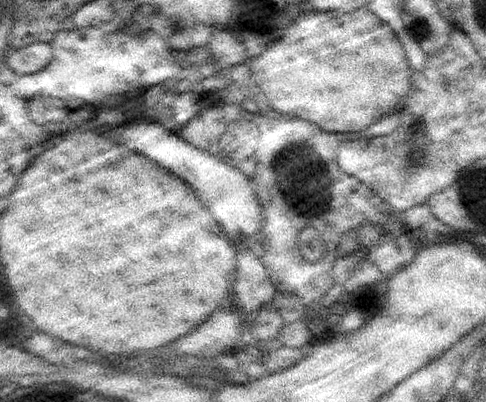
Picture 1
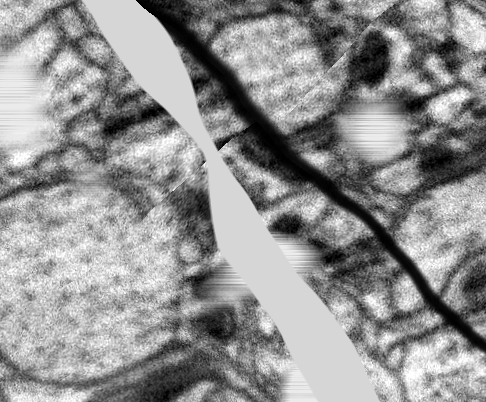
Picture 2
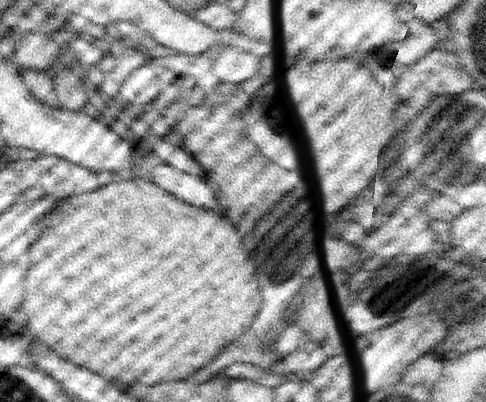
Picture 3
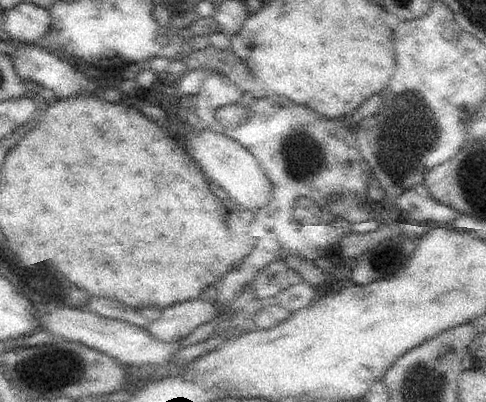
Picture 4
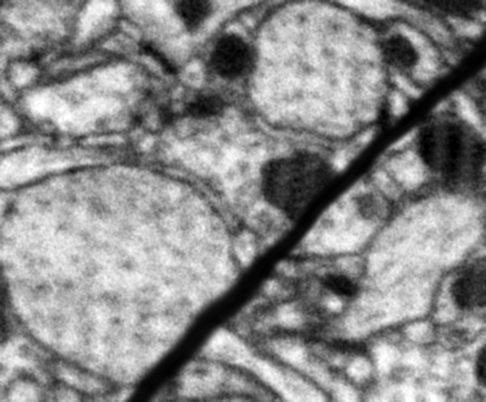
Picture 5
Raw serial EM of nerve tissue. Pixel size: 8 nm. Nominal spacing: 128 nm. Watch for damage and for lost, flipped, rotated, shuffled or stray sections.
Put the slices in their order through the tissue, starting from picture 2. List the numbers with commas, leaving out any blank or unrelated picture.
2, 5, 1, 4, 3

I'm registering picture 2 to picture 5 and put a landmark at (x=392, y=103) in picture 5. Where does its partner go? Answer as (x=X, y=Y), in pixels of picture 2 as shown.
(x=359, y=94)

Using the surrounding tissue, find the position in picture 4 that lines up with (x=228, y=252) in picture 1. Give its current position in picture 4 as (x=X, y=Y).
(x=214, y=214)

